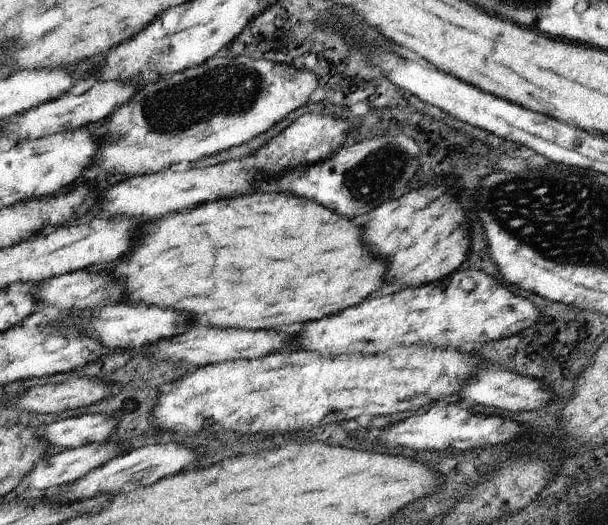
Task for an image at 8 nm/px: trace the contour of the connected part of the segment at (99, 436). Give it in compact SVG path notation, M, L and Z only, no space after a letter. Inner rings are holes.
M82 414L44 426L43 437L51 443L50 455L64 449L105 442L114 431L116 419L101 414Z

